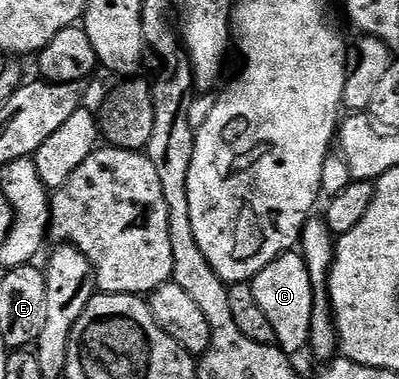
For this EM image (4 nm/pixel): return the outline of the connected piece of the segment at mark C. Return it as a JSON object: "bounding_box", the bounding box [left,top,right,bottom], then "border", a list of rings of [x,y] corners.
{"bounding_box":[251,255,313,357],"border":[[[280,255],[254,277],[251,286],[259,309],[263,309],[267,321],[271,321],[271,329],[275,329],[276,346],[290,357],[296,357],[301,350],[306,350],[313,320],[313,282],[302,255]]]}

